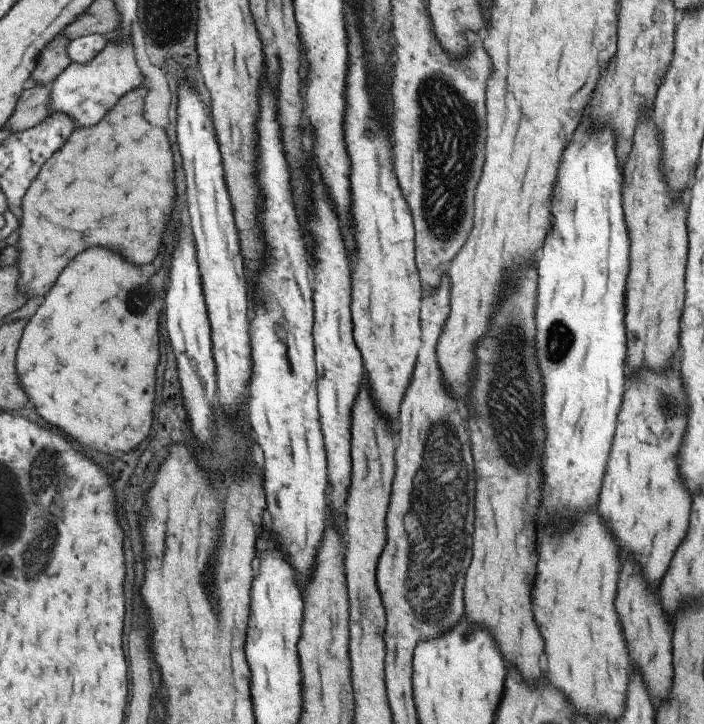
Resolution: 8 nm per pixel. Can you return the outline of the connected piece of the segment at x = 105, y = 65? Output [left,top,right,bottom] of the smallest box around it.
[47,35,143,128]

